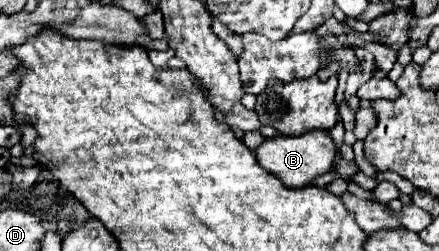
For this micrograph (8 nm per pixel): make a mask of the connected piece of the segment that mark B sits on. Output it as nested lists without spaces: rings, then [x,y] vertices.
[[[314,130],[296,138],[288,138],[288,136],[264,138],[264,142],[256,148],[256,158],[262,168],[278,176],[288,188],[302,188],[308,186],[316,176],[330,172],[336,160],[336,146],[328,132]]]

